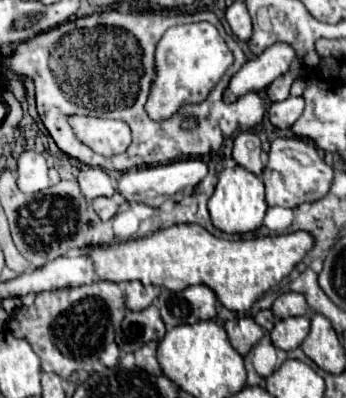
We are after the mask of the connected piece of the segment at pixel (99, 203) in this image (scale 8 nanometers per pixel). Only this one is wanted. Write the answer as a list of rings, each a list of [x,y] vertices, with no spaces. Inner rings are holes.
[[[96,197],[96,199],[92,201],[92,207],[94,207],[94,211],[98,213],[98,217],[100,217],[102,221],[108,221],[108,219],[114,217],[116,211],[118,211],[118,205],[116,205],[114,199],[110,199],[110,197]]]

